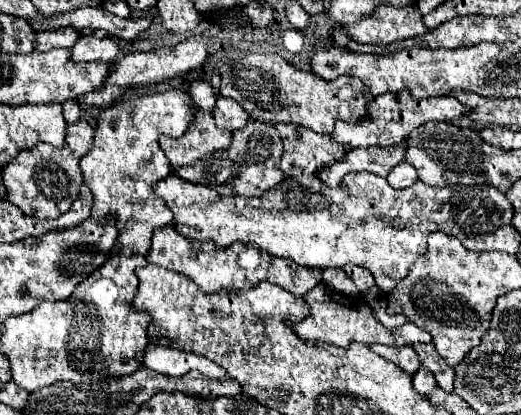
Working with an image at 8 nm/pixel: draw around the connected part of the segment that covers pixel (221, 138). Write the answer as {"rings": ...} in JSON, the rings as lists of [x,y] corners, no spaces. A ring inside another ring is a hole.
{"rings":[[[197,109],[195,121],[191,123],[189,131],[179,139],[163,137],[161,147],[171,163],[171,169],[179,169],[183,165],[197,163],[199,159],[203,159],[213,151],[229,149],[231,133],[225,129],[217,129],[211,113]]]}

